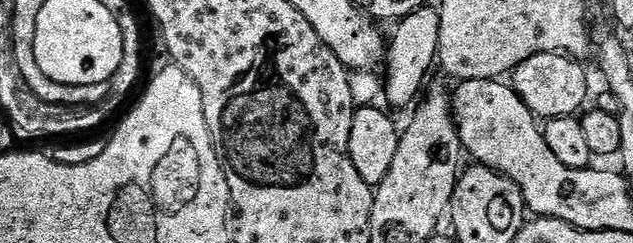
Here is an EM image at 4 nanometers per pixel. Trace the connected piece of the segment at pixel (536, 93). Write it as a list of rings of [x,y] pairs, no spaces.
[[[537,53],[532,55],[532,59],[515,67],[512,84],[514,90],[520,95],[520,99],[524,99],[528,111],[532,111],[535,117],[543,122],[551,121],[557,117],[573,117],[583,108],[581,105],[585,103],[586,92],[590,89],[589,83],[586,82],[586,69],[582,65],[585,64],[581,60],[568,57],[564,53]]]

